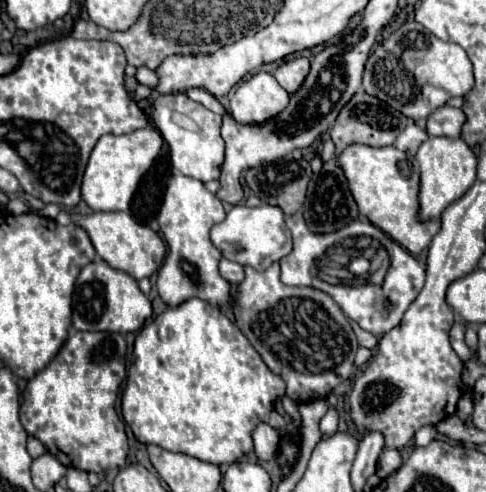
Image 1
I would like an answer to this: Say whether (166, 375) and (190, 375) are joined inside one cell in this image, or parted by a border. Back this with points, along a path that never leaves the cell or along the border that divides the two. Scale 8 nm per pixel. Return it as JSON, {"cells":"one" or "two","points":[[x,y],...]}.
{"cells":"one","points":[[179,384]]}

